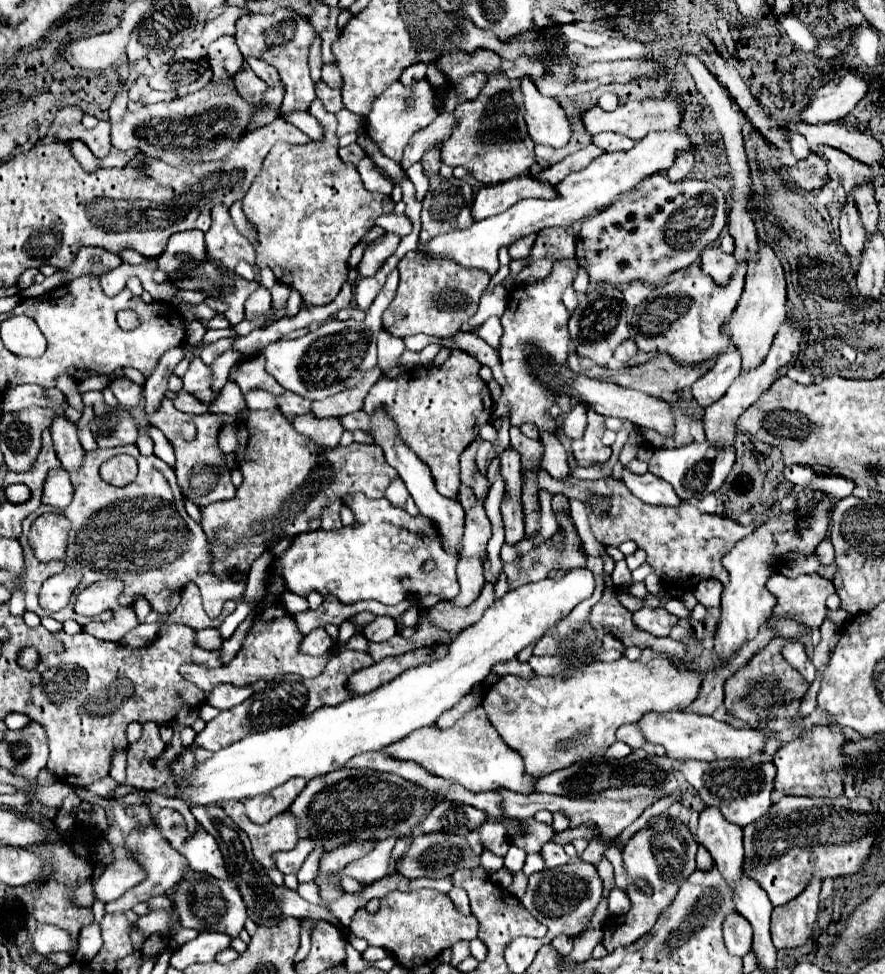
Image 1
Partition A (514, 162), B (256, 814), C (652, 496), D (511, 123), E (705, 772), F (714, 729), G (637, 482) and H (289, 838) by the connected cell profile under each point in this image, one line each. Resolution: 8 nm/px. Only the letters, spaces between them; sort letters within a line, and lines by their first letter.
A D
B
C G
E
F
H

